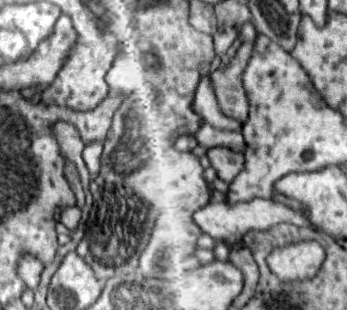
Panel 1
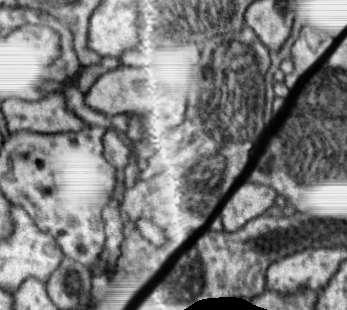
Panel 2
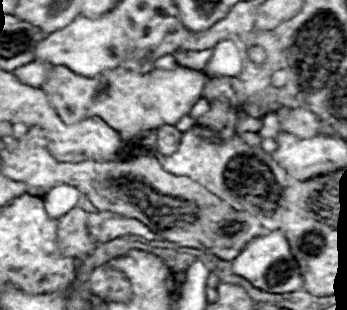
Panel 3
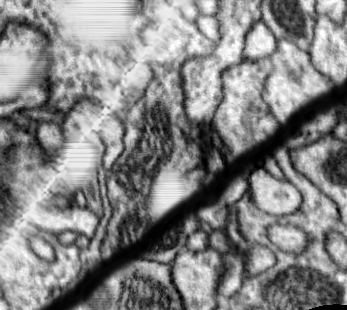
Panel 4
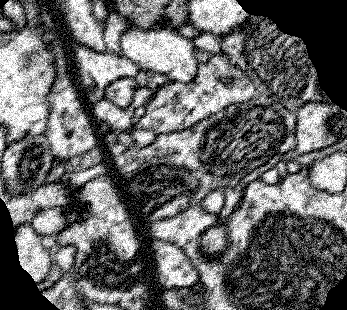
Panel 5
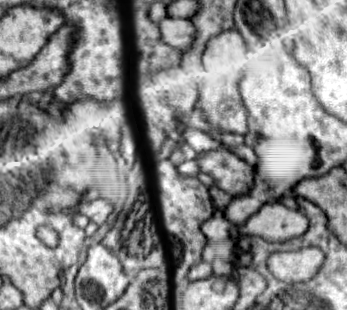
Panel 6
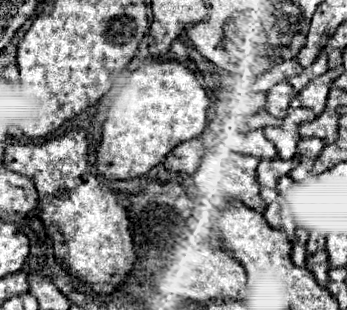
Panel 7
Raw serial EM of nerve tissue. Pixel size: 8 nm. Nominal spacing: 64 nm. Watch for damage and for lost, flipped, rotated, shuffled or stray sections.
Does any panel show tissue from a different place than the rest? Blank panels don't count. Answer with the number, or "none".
7

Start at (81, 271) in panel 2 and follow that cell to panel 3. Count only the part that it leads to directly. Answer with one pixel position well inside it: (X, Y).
(6, 42)

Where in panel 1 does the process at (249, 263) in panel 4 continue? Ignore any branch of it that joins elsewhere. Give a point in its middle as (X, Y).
(241, 256)

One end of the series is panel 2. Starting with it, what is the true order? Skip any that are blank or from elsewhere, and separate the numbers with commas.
2, 5, 1, 6, 4, 3

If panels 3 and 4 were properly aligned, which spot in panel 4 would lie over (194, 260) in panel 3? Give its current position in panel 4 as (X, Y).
(91, 214)

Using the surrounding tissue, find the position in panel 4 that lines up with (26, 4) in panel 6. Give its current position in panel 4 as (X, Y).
(21, 17)

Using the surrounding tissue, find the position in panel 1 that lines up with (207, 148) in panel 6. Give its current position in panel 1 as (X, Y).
(209, 136)

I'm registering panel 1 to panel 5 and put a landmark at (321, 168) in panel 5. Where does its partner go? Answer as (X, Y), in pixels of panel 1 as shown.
(40, 262)

